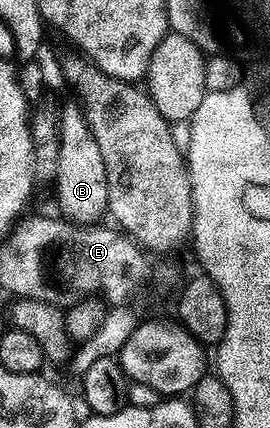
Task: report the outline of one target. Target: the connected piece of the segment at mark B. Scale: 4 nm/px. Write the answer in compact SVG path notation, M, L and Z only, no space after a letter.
M80 107L60 109L59 131L57 134L57 184L56 211L68 223L74 226L93 226L102 215L106 215L109 207L107 198L107 174L103 170L103 156L99 154L99 146L85 122Z

